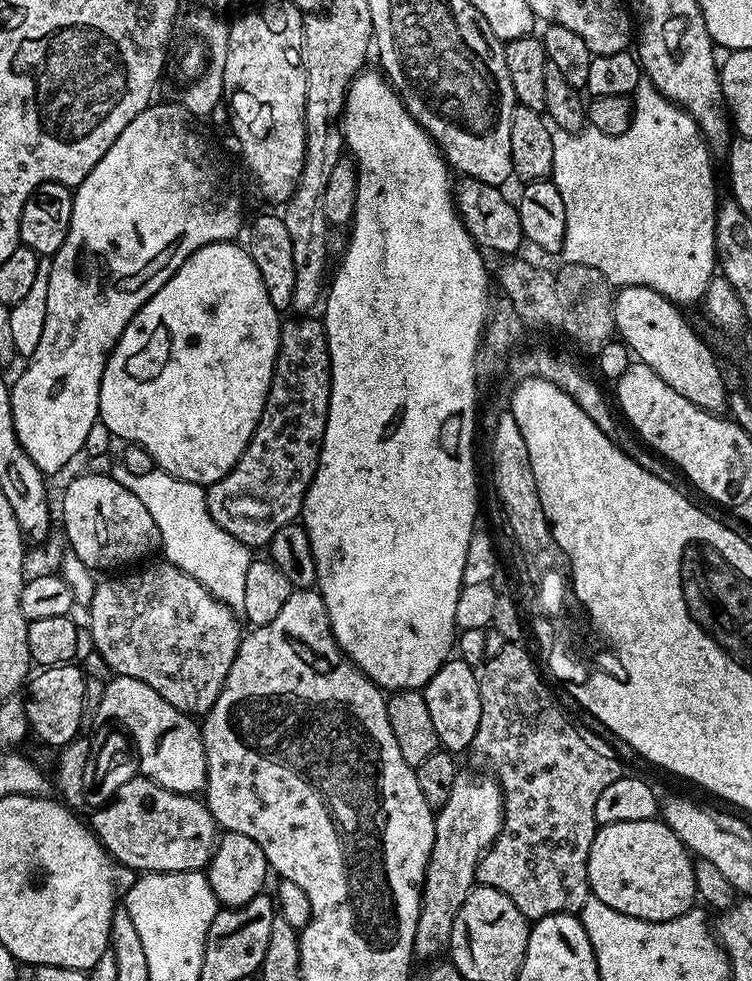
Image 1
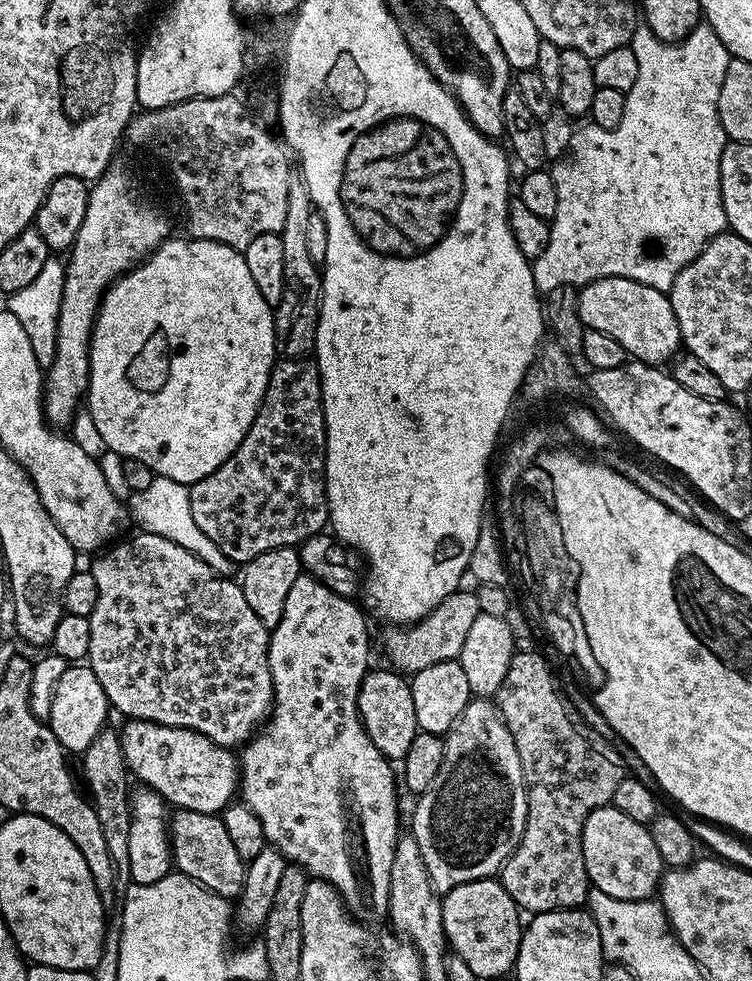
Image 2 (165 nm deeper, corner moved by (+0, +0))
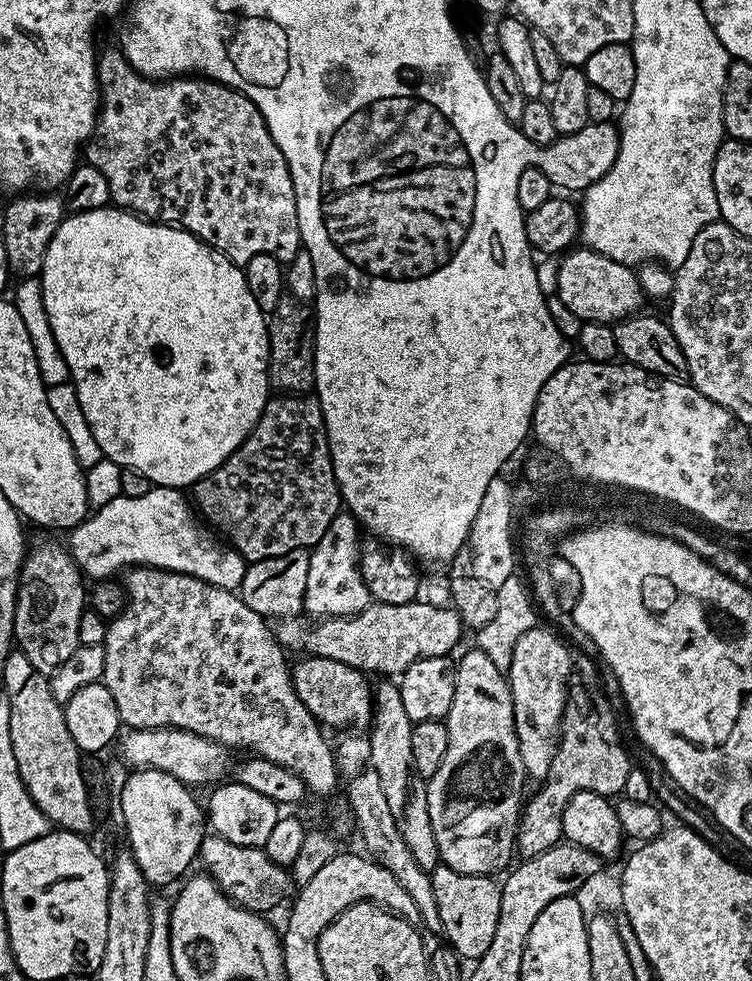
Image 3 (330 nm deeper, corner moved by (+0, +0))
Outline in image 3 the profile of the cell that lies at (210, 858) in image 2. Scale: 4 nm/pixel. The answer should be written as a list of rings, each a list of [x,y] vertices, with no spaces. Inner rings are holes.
[[[215,834],[205,835],[201,842],[199,859],[203,860],[203,871],[211,876],[212,880],[240,908],[251,912],[269,914],[284,899],[291,897],[294,885],[289,869],[278,866],[265,854],[263,848],[247,848],[238,846],[234,842],[226,842],[226,838]]]

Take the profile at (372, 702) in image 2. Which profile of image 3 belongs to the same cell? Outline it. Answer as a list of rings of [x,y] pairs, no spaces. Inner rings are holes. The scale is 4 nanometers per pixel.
[[[305,655],[297,660],[300,661],[297,664],[295,661],[290,668],[292,685],[298,694],[298,698],[302,698],[302,706],[306,706],[306,710],[310,710],[310,714],[314,719],[320,721],[321,725],[324,726],[333,724],[336,728],[344,728],[340,730],[364,730],[371,725],[374,711],[374,688],[371,683],[368,685],[369,677],[365,673],[359,672],[353,666],[346,666],[342,662],[336,662],[332,658]]]

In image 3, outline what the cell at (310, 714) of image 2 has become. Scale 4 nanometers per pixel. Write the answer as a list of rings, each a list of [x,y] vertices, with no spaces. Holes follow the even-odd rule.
[[[347,510],[330,522],[330,530],[310,550],[310,574],[306,578],[304,612],[312,618],[358,615],[373,604],[373,598],[360,573],[362,529]]]

